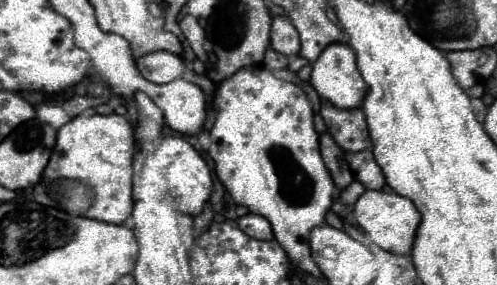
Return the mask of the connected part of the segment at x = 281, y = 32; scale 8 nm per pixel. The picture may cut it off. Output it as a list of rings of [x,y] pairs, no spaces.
[[[274,17],[272,19],[272,37],[270,37],[270,45],[274,51],[282,53],[282,55],[296,55],[300,51],[300,37],[296,27],[292,25],[292,21],[288,17]]]

